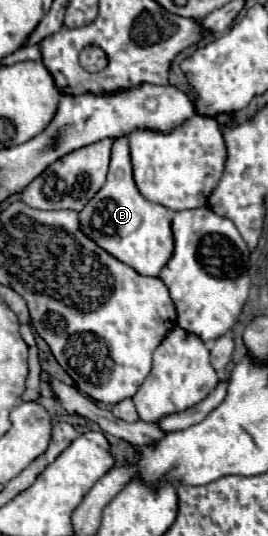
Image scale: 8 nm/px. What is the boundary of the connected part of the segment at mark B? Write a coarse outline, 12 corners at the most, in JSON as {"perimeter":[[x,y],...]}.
{"perimeter":[[128,137],[112,143],[82,231],[140,275],[174,251],[170,211],[132,179]]}

